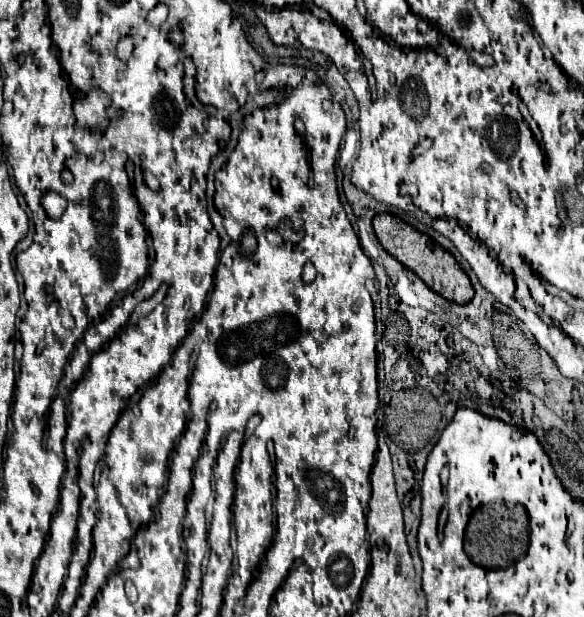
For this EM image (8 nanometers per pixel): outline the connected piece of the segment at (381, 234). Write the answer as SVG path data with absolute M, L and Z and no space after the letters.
M378 214L378 216L374 216L372 226L374 226L376 238L382 244L382 248L390 256L394 256L404 268L408 268L414 274L418 274L418 278L422 278L422 282L430 290L434 290L436 294L440 294L446 300L456 302L456 304L468 304L472 300L474 288L472 288L468 276L464 274L464 270L460 268L460 264L456 262L456 258L450 252L446 252L440 244L438 244L438 248L434 248L434 244L430 242L430 238L426 234L414 230L410 224L402 222L394 214Z

